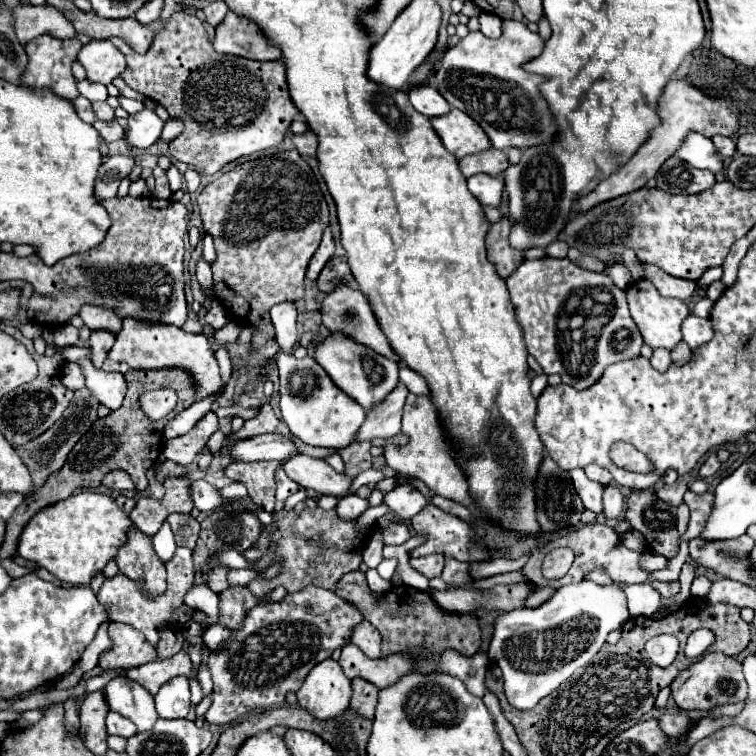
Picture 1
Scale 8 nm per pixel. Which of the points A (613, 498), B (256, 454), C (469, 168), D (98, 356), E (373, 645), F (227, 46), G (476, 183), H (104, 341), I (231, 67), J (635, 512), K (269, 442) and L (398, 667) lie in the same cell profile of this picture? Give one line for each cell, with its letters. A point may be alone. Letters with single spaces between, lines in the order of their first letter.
A
B K
C
D H
E
F
G
I
J
L

